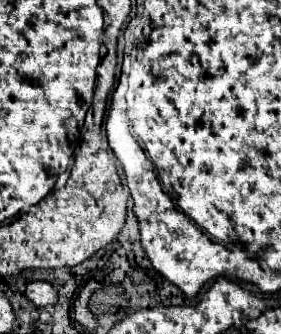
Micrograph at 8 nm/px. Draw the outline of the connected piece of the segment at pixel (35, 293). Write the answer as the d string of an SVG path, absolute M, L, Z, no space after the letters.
M28 282L26 284L26 296L30 302L34 302L36 306L48 306L48 304L56 304L58 294L56 288L48 282Z

